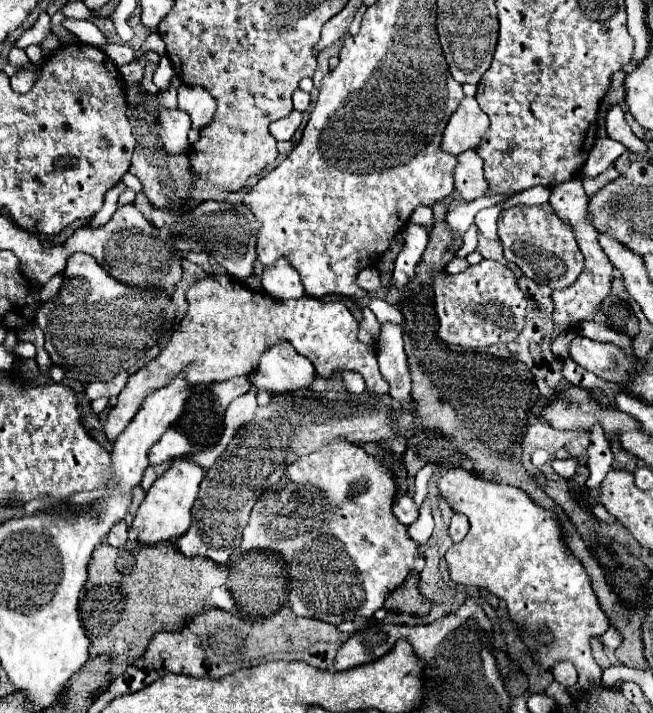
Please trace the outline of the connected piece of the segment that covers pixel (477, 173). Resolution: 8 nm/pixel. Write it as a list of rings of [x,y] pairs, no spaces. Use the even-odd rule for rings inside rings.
[[[467,150],[457,156],[457,166],[453,170],[455,190],[461,194],[465,202],[481,198],[487,188],[487,180],[483,176],[483,160],[477,150]]]

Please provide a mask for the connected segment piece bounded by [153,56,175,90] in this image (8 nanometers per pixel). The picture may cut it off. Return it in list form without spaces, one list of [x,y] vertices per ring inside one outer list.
[[[161,56],[159,68],[157,68],[157,72],[153,74],[153,82],[155,82],[155,86],[159,86],[159,90],[165,90],[165,88],[167,88],[167,82],[171,80],[171,76],[175,76],[173,66],[169,64],[169,58],[167,58],[167,56]]]

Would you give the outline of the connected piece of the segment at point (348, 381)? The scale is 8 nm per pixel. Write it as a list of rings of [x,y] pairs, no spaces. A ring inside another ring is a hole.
[[[347,370],[347,372],[343,372],[341,374],[341,378],[343,378],[343,388],[347,390],[347,392],[353,392],[353,394],[361,394],[361,392],[365,392],[365,380],[363,380],[363,376],[359,376],[357,372],[351,372],[351,370]]]

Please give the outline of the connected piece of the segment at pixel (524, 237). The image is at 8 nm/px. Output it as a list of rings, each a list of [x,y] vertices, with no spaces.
[[[549,202],[545,204],[537,204],[537,206],[515,206],[505,210],[499,216],[499,238],[503,242],[505,248],[505,258],[509,262],[515,262],[523,274],[539,284],[549,284],[551,288],[565,288],[569,284],[573,284],[573,280],[577,280],[577,240],[575,240],[575,232],[569,224],[565,224],[555,210],[551,208]]]

